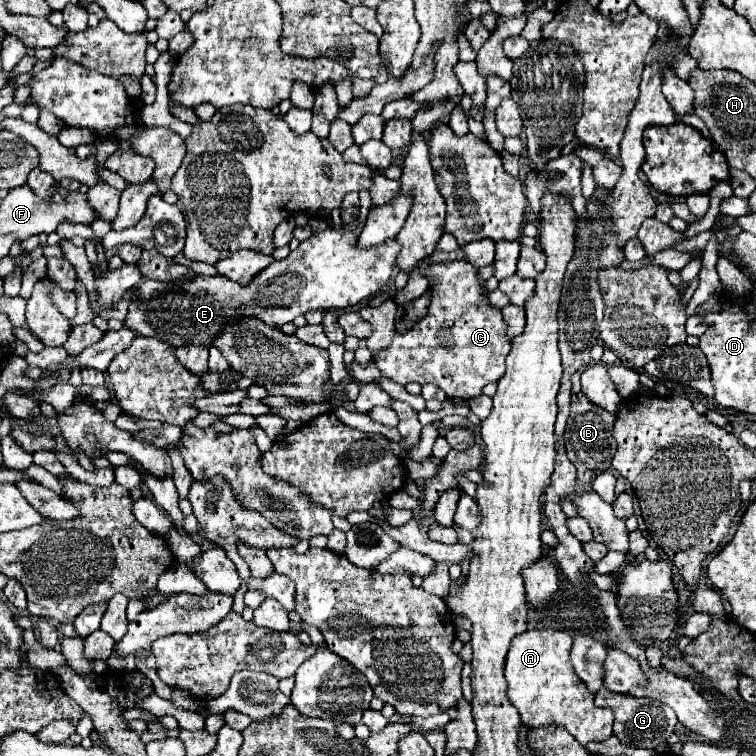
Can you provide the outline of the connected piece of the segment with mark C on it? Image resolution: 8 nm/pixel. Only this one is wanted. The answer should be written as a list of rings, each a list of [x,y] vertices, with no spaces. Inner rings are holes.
[[[467,260],[429,264],[425,272],[427,278],[433,278],[427,314],[411,330],[395,330],[391,344],[379,350],[373,362],[381,376],[401,386],[409,382],[431,382],[449,398],[475,398],[485,384],[497,382],[505,374],[505,356],[511,350],[511,342],[505,338],[501,310],[491,308],[489,300],[483,298],[483,286]]]

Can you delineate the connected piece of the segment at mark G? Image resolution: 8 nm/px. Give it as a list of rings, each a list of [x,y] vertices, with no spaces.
[[[603,688],[595,694],[595,704],[597,706],[607,706],[607,708],[613,710],[613,714],[615,714],[613,734],[625,746],[633,746],[633,748],[651,748],[651,750],[655,750],[659,744],[667,742],[667,738],[673,734],[675,724],[677,724],[677,716],[673,714],[673,710],[669,710],[669,706],[665,706],[663,702],[651,700],[651,698],[637,698],[637,696],[629,696],[629,694],[617,694],[617,692],[609,692],[609,690]]]

